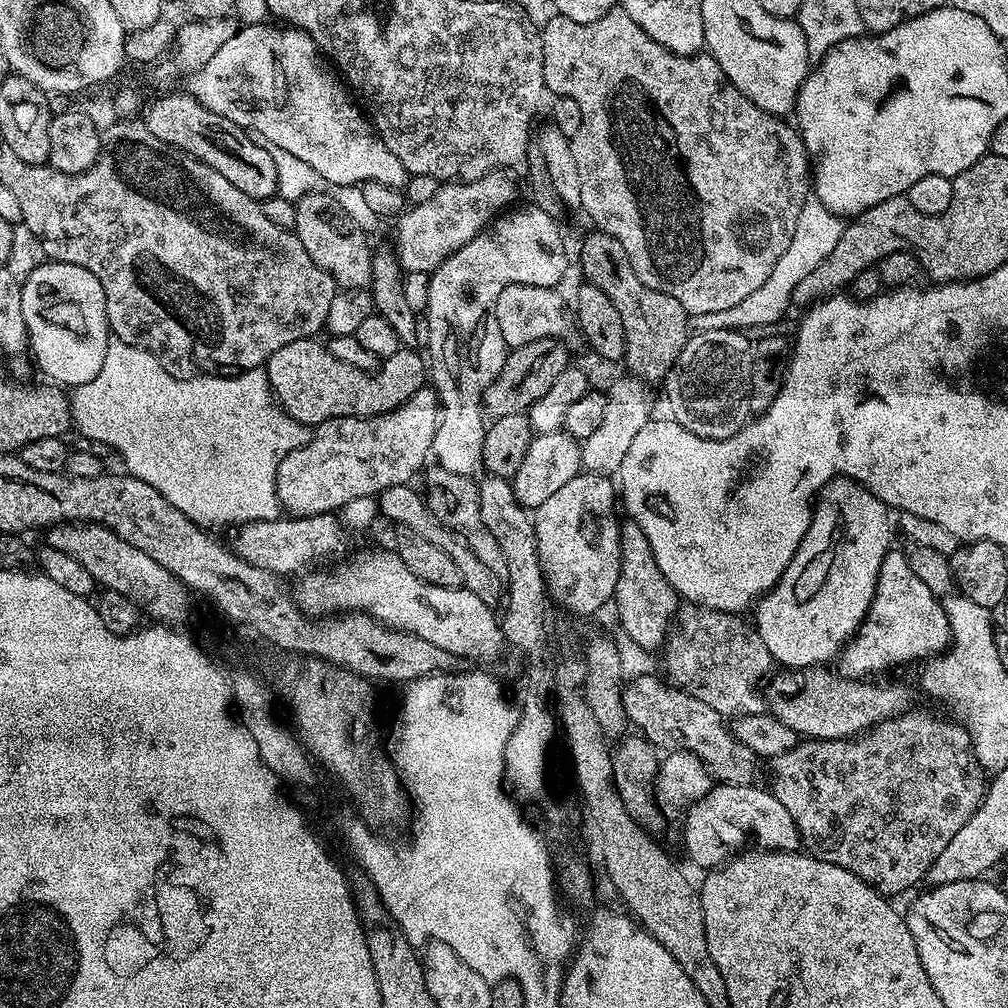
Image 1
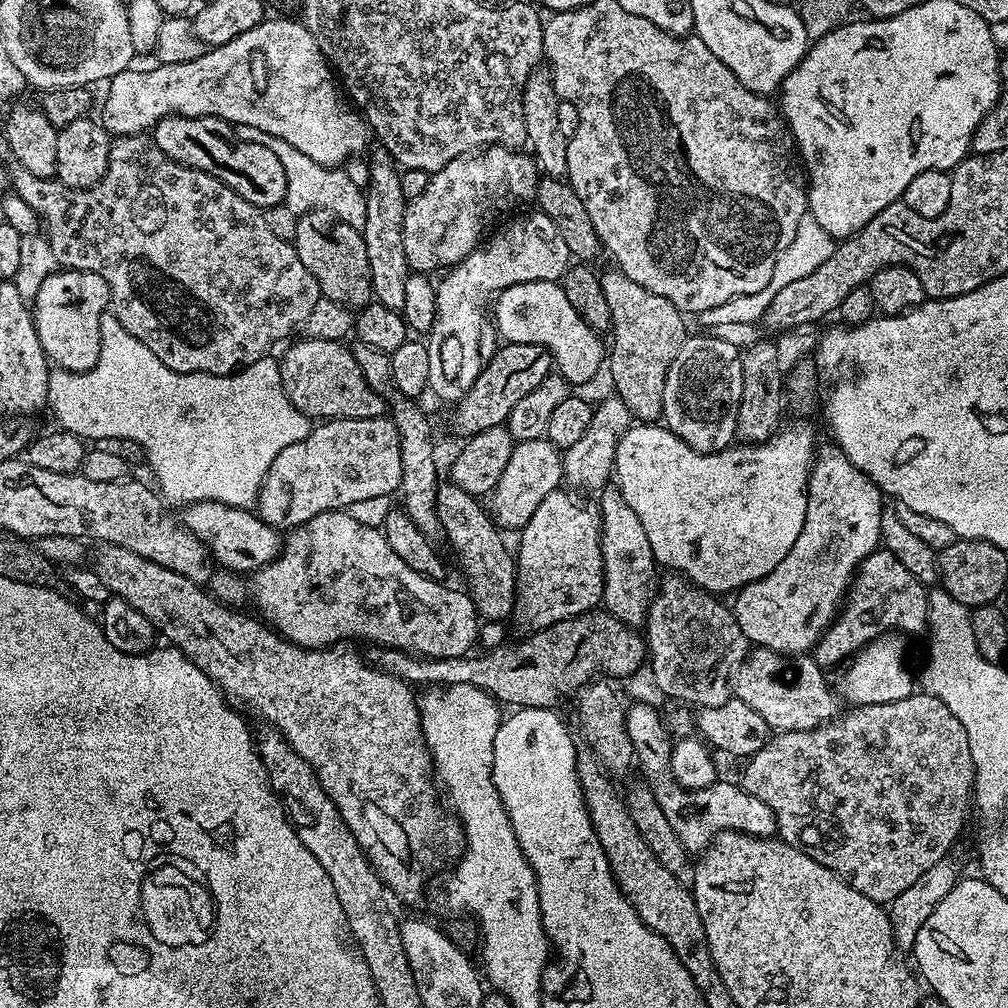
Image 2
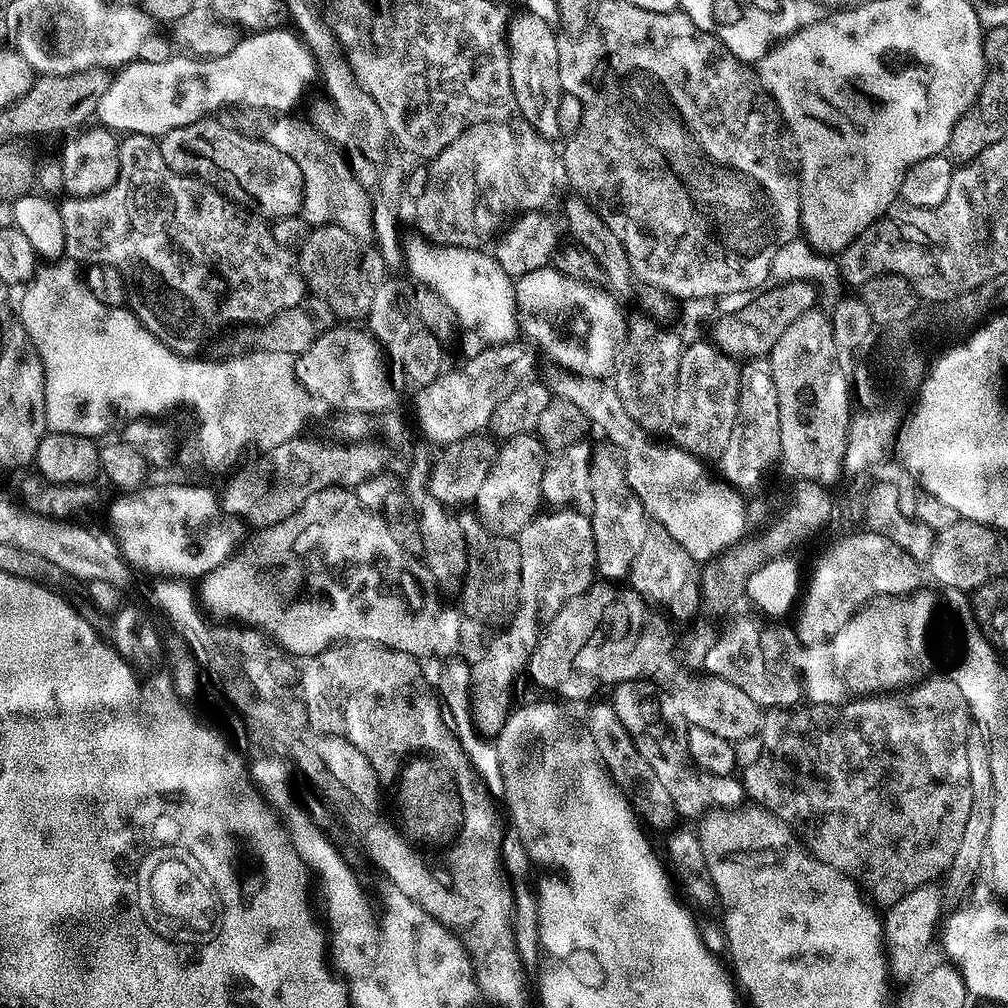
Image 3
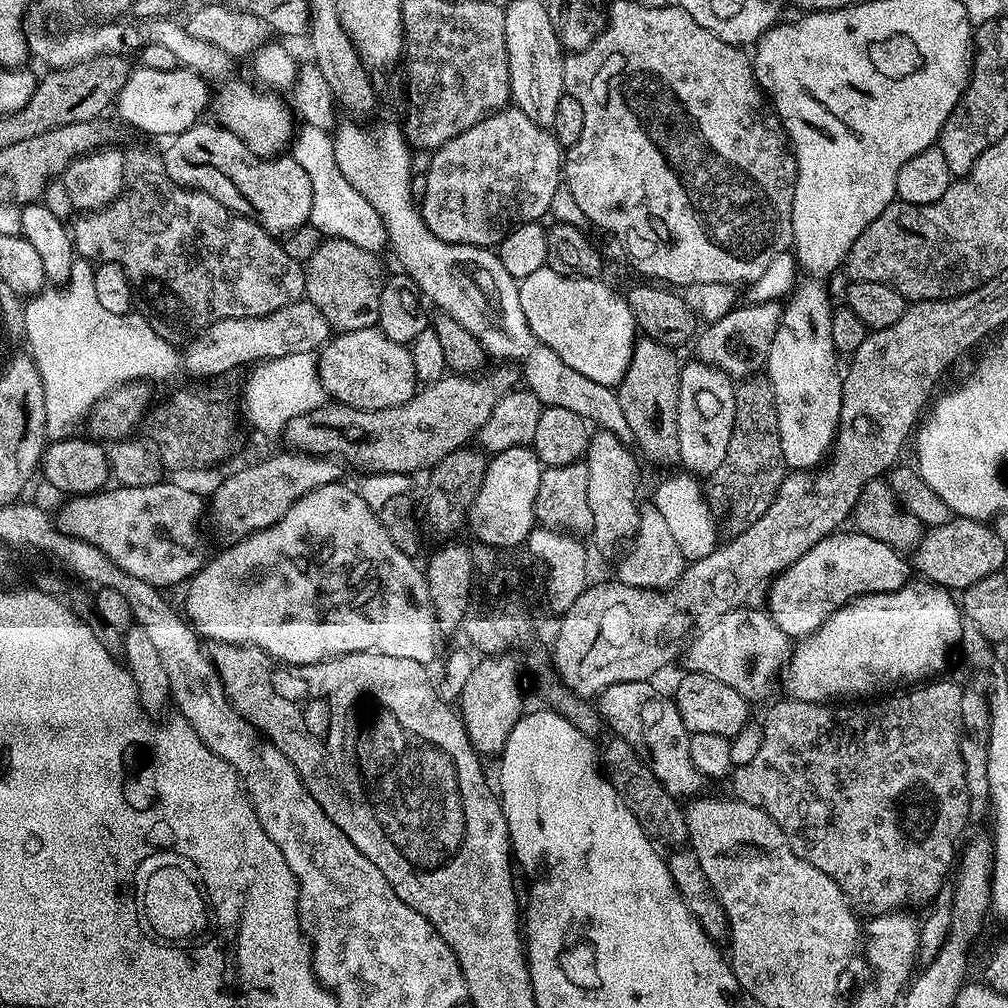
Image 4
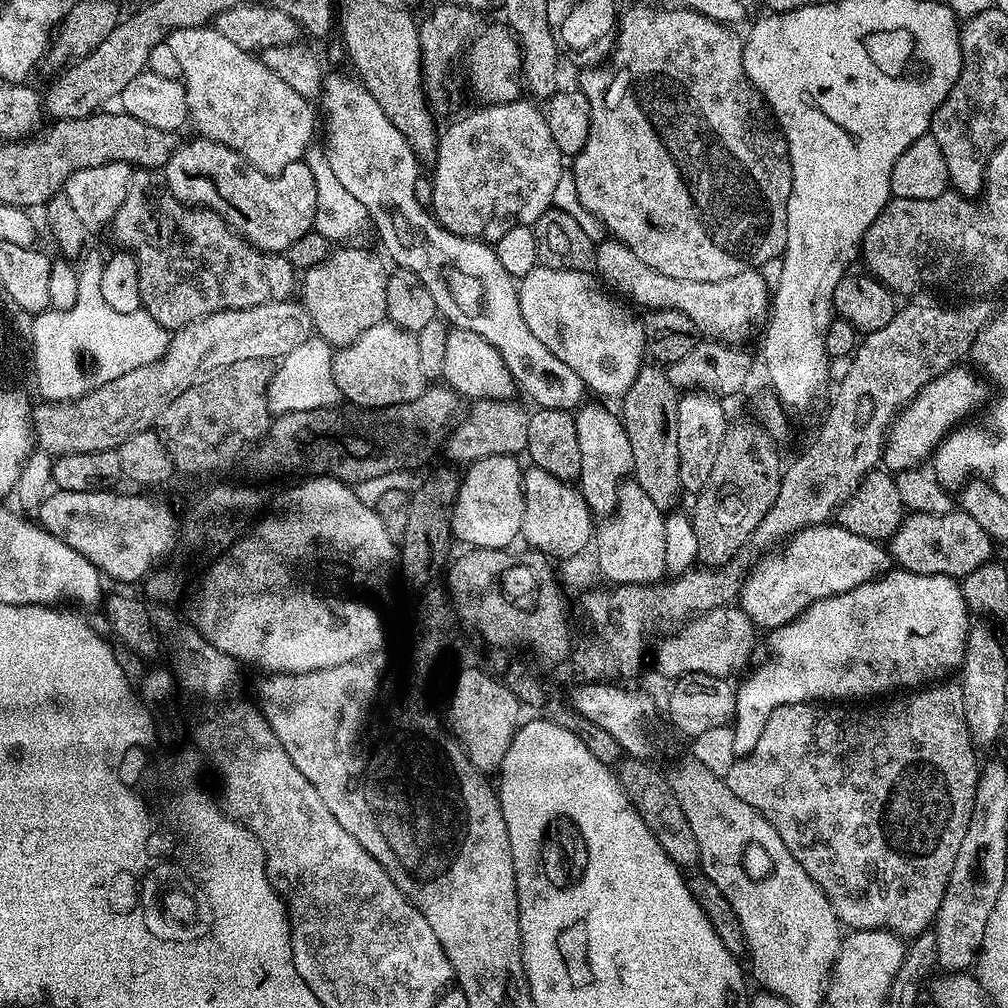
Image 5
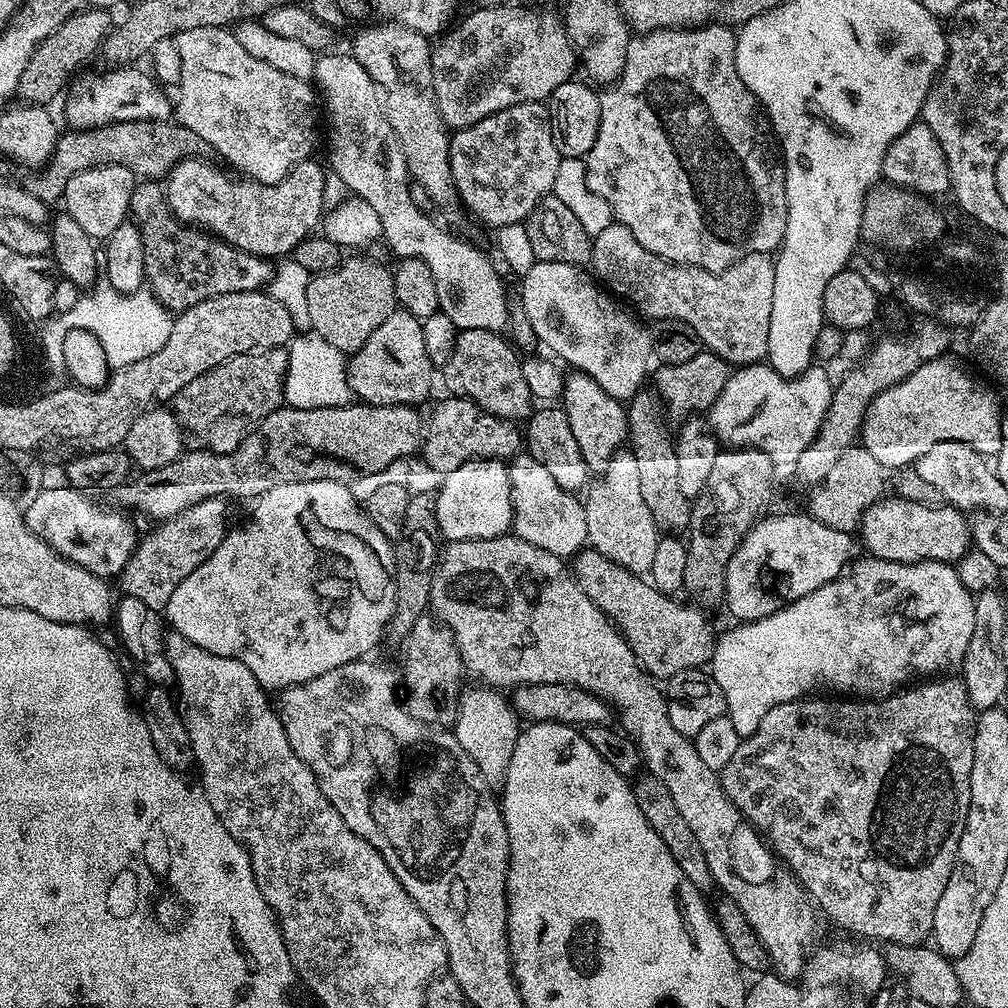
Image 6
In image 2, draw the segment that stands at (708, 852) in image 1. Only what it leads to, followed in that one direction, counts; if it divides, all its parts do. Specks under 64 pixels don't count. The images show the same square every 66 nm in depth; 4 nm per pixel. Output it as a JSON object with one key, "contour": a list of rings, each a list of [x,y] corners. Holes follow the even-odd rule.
{"contour":[[[632,702],[627,705],[626,711],[628,733],[636,751],[635,759],[648,774],[646,783],[655,794],[658,806],[662,806],[662,814],[666,814],[670,826],[674,826],[674,834],[678,834],[682,846],[686,846],[690,854],[703,853],[719,832],[745,832],[747,836],[769,838],[777,835],[776,816],[770,806],[745,792],[739,783],[717,782],[695,789],[694,794],[684,789],[672,773],[674,736],[671,736],[673,733],[666,720],[659,716],[660,712],[655,707],[648,704]]]}

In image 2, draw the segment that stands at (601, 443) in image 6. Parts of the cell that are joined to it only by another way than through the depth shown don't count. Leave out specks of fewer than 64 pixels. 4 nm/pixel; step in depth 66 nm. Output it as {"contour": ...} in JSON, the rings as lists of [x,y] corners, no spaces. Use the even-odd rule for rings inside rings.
{"contour":[[[611,486],[600,496],[598,511],[600,513],[600,541],[604,558],[604,598],[603,607],[609,616],[618,618],[629,626],[643,625],[648,618],[648,608],[658,595],[658,565],[650,550],[650,538],[646,538],[646,530],[642,522],[638,522],[638,514],[630,510],[626,498],[620,493],[619,487]]]}

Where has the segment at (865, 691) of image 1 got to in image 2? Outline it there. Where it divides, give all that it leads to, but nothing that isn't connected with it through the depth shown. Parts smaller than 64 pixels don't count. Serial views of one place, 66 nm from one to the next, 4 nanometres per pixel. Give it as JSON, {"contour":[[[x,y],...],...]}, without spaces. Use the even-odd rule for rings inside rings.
{"contour":[[[757,647],[749,651],[746,663],[735,673],[734,692],[742,702],[756,710],[772,730],[810,730],[833,719],[838,712],[837,693],[824,676],[827,676],[825,669],[811,655],[804,654],[796,659],[788,654],[771,652],[769,648]]]}

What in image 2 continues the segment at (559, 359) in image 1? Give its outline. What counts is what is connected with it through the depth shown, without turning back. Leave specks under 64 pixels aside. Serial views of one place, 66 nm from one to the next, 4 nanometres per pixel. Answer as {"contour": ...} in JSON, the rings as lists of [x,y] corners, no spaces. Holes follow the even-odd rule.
{"contour":[[[505,343],[497,347],[491,362],[482,370],[472,389],[455,405],[457,426],[464,434],[475,434],[504,424],[514,406],[518,406],[530,390],[537,388],[553,368],[551,353],[541,345]]]}

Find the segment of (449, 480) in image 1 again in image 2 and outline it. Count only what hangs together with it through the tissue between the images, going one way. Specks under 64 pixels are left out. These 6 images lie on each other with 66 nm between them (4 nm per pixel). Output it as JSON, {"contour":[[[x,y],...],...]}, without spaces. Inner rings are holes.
{"contour":[[[441,483],[437,490],[437,516],[444,534],[460,551],[460,560],[468,574],[466,591],[472,597],[476,615],[481,621],[504,620],[513,615],[518,603],[518,564],[504,545],[501,529],[495,519],[468,493],[465,485]]]}

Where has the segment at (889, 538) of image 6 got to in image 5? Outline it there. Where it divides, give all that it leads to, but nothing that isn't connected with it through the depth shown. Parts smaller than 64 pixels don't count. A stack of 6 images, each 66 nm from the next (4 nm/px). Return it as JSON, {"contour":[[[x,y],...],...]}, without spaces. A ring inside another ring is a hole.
{"contour":[[[953,510],[941,516],[914,512],[905,515],[904,521],[892,535],[890,556],[895,563],[897,560],[900,563],[897,565],[906,572],[918,574],[940,572],[943,576],[963,578],[993,559],[992,547],[994,547],[993,539],[966,512]]]}

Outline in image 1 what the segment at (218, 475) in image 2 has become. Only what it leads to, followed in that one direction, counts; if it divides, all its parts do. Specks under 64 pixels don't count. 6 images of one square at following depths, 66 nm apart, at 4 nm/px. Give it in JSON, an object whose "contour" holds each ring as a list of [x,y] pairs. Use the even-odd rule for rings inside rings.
{"contour":[[[113,339],[106,350],[102,370],[98,370],[98,374],[90,382],[75,385],[71,389],[72,423],[75,431],[80,431],[86,439],[97,440],[98,443],[113,448],[124,459],[124,464],[128,467],[125,468],[127,475],[136,476],[142,482],[154,486],[154,490],[158,490],[158,494],[162,494],[162,498],[166,498],[166,502],[170,502],[170,506],[178,506],[178,510],[182,510],[182,514],[186,514],[186,518],[190,518],[202,528],[217,530],[216,528],[222,527],[223,524],[239,526],[259,520],[279,520],[282,516],[282,509],[280,499],[276,496],[278,466],[282,462],[282,458],[286,458],[286,454],[290,454],[290,450],[298,450],[298,446],[307,442],[310,428],[309,425],[298,423],[276,403],[267,379],[265,379],[266,372],[263,367],[247,369],[246,376],[252,380],[235,380],[235,375],[232,374],[199,376],[189,380],[179,380],[171,376],[146,350]]]}

